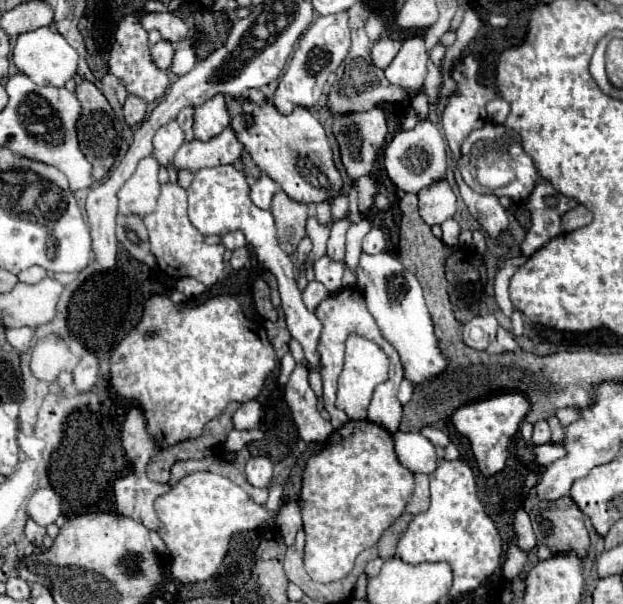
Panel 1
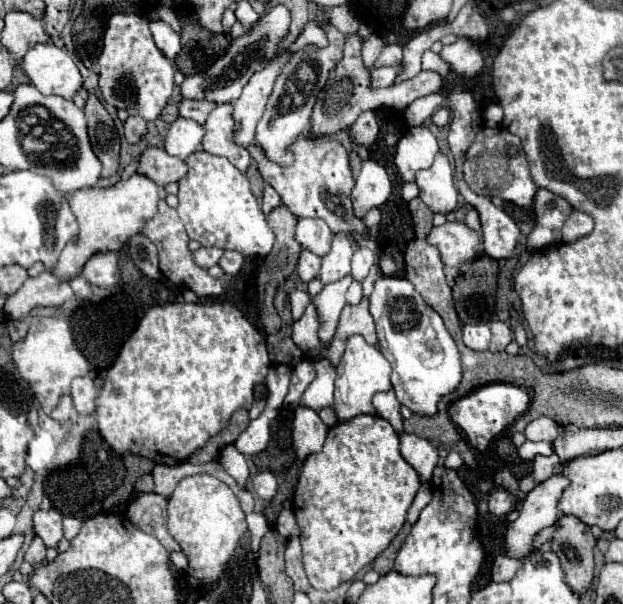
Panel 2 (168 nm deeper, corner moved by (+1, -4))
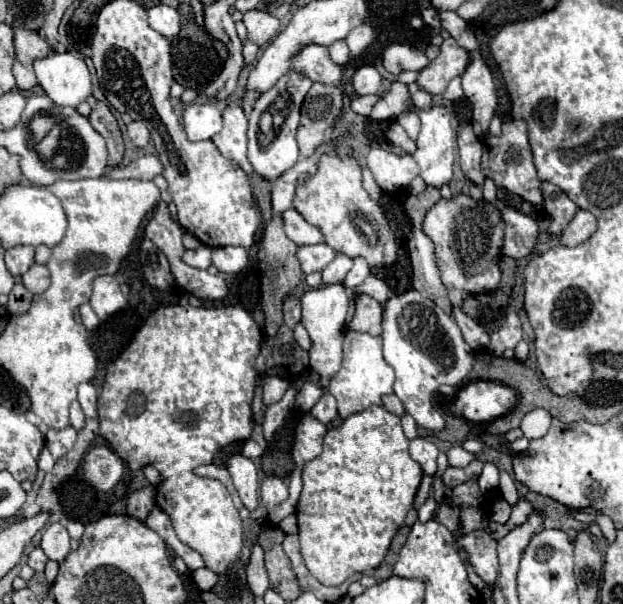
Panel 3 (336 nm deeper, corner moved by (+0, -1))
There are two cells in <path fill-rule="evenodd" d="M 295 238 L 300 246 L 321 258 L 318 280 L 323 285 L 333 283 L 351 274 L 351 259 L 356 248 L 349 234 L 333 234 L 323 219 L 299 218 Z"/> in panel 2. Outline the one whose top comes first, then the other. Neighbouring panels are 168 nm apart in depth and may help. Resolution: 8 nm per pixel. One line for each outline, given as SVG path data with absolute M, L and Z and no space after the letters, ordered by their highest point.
M299 218L295 238L302 248L309 249L321 258L330 252L333 232L323 219Z
M338 231L333 234L333 243L328 254L321 257L321 267L318 280L323 285L333 283L351 274L351 259L356 246L349 238L349 234Z

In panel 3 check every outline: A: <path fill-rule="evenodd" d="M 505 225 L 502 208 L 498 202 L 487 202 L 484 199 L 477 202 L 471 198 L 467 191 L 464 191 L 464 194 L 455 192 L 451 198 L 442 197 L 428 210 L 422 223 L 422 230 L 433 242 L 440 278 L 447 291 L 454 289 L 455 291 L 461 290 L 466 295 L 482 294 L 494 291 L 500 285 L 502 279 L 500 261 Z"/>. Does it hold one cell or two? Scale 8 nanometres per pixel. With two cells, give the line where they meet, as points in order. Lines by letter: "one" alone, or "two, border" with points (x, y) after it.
A: one

